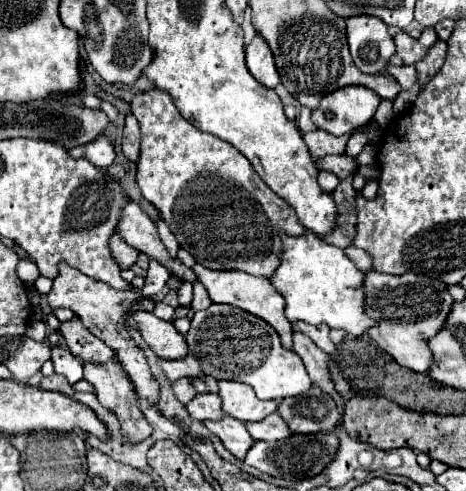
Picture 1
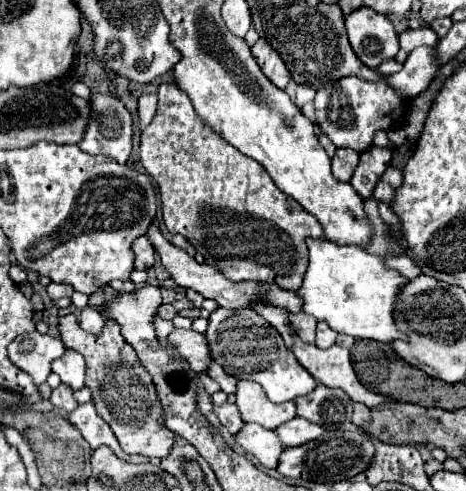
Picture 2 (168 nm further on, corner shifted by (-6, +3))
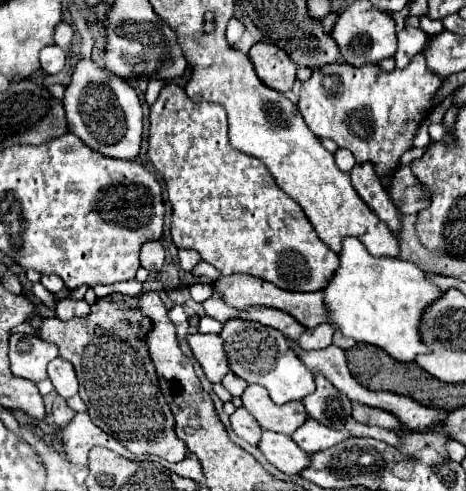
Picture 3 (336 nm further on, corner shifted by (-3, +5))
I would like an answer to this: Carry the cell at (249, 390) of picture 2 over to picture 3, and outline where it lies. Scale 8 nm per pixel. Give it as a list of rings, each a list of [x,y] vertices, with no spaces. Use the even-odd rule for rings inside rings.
[[[260,385],[246,387],[246,391],[242,393],[242,405],[258,421],[262,429],[284,435],[292,435],[308,419],[302,401],[276,405],[268,397],[268,391]]]

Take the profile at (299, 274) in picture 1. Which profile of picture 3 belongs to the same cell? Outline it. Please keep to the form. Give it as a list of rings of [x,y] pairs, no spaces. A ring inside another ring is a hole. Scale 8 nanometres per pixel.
[[[356,237],[342,241],[340,267],[322,289],[330,323],[358,343],[372,343],[388,351],[398,361],[414,361],[416,355],[428,353],[422,345],[418,323],[426,305],[442,295],[442,291],[426,281],[424,271],[414,263],[398,257],[372,257]]]

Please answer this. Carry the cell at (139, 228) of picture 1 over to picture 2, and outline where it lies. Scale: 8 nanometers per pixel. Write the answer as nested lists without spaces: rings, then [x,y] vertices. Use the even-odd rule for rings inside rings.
[[[153,223],[151,225],[151,231],[147,233],[147,239],[153,243],[155,251],[159,253],[161,257],[161,263],[163,267],[171,273],[171,277],[175,279],[177,285],[181,287],[189,287],[197,293],[201,293],[205,299],[215,299],[221,307],[225,309],[243,309],[243,307],[251,307],[253,303],[265,303],[265,305],[273,305],[273,307],[281,307],[281,309],[287,309],[289,313],[301,313],[301,307],[303,307],[303,299],[293,293],[293,291],[285,291],[281,287],[277,287],[275,283],[249,283],[249,281],[241,281],[241,283],[233,283],[229,281],[219,269],[207,265],[207,263],[197,263],[191,255],[187,255],[183,249],[171,245],[163,233],[159,231],[159,227]]]

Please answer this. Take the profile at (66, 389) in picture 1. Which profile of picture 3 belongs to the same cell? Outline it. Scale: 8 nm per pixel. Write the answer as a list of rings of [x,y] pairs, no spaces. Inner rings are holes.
[[[60,395],[54,399],[54,405],[52,405],[52,417],[54,417],[54,421],[56,421],[58,427],[64,427],[64,425],[74,417],[74,411],[68,407],[66,399],[60,397]]]

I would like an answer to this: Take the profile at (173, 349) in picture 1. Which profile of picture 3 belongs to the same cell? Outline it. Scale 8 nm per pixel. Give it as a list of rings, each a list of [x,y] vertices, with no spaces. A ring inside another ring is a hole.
[[[194,333],[186,335],[186,341],[202,365],[206,377],[210,383],[220,383],[222,377],[228,373],[228,359],[222,347],[222,339],[216,335],[204,335],[204,333]]]

